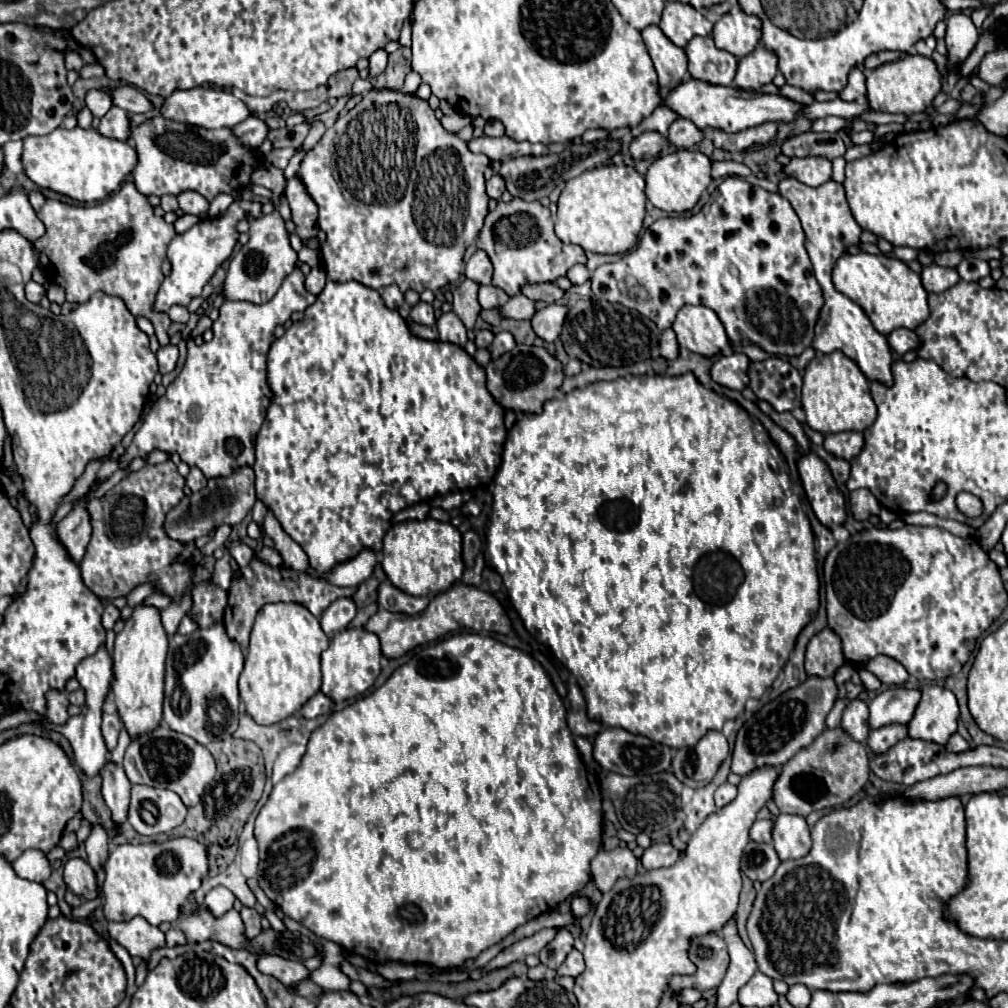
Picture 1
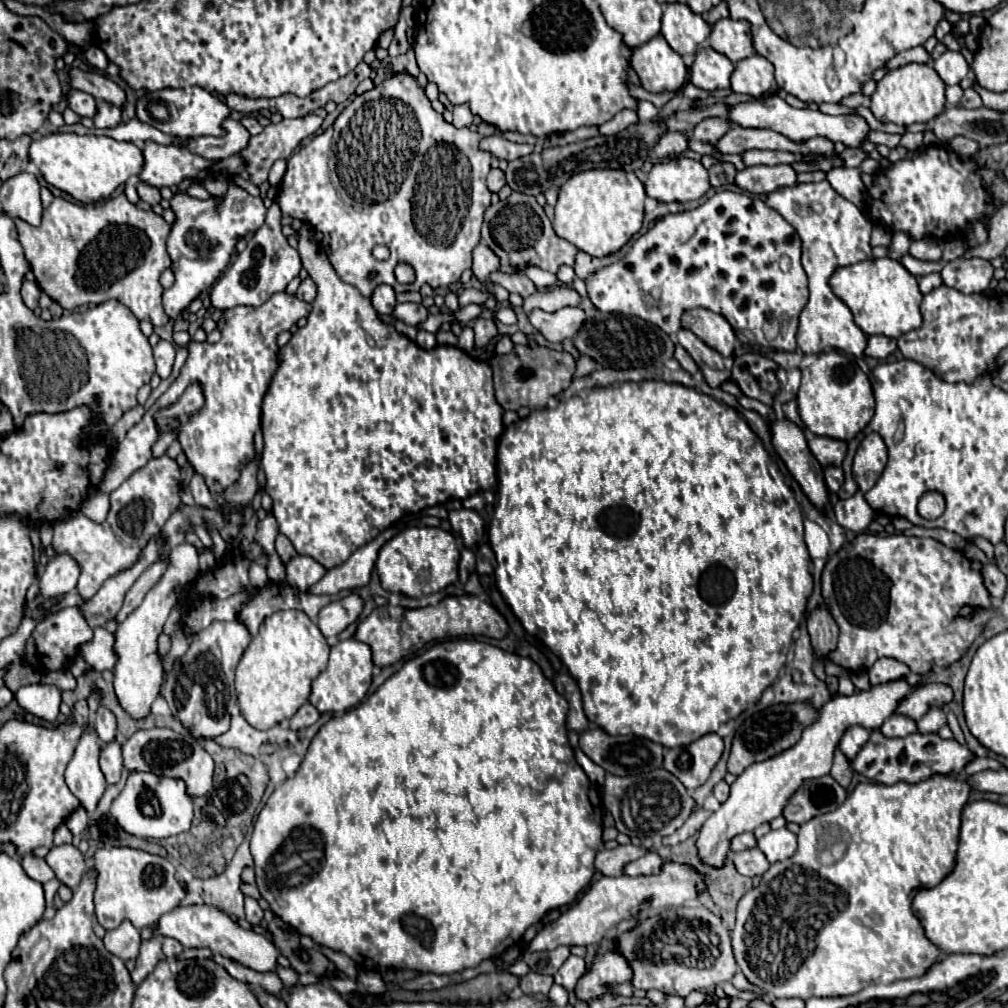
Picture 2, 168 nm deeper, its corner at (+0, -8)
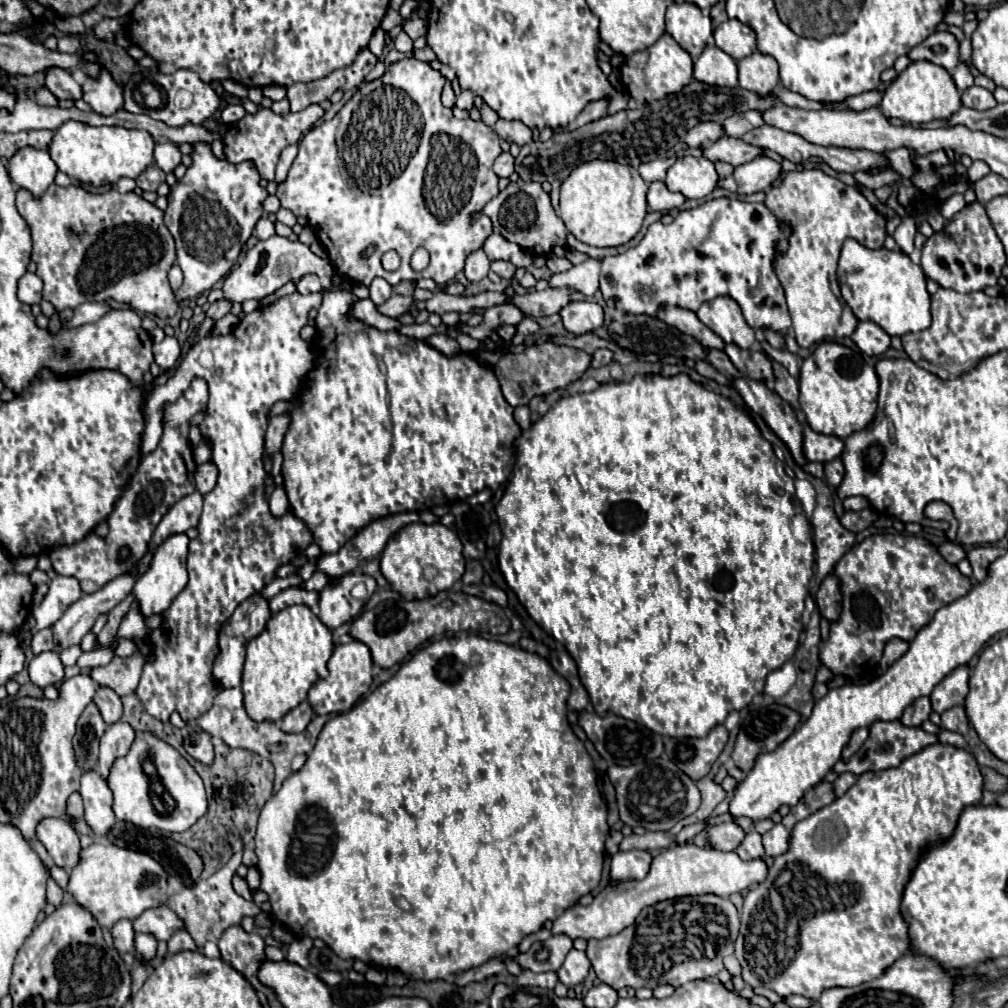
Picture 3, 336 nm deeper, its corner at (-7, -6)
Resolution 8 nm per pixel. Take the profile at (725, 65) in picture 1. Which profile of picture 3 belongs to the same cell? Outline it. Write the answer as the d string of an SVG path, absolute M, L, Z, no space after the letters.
M708 46L694 62L694 78L712 86L738 86L736 60L716 46Z

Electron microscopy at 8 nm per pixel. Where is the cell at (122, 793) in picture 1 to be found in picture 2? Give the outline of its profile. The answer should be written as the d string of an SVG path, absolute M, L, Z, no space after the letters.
M117 740L103 744L99 754L99 764L109 784L119 782L121 770L123 770L123 756L121 756L121 744Z

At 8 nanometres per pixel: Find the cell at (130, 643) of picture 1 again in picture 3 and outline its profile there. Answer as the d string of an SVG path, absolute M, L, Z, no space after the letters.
M174 534L170 536L154 554L152 564L148 572L136 582L134 596L138 602L138 610L144 618L150 618L154 614L162 614L172 606L172 600L186 588L188 584L188 570L186 570L186 556L188 556L188 536L186 534Z

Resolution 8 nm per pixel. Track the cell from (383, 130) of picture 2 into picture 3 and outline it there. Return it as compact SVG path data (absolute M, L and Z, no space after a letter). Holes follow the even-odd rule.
M404 58L404 60L400 60L400 62L394 62L394 64L384 72L384 76L380 76L378 80L372 80L372 82L362 84L362 86L354 92L354 96L342 106L342 110L336 114L334 120L322 122L320 126L312 128L312 130L302 138L298 156L296 156L296 160L292 162L292 168L290 168L290 172L288 172L288 178L278 184L276 196L280 198L282 208L290 210L290 212L296 214L296 216L306 216L306 218L308 218L310 226L314 228L314 232L316 232L320 244L324 246L328 258L332 260L332 264L334 264L336 270L338 270L342 276L346 276L352 284L364 284L364 286L368 286L368 284L372 284L374 278L384 278L384 280L388 280L392 286L396 286L396 284L402 282L402 280L418 282L420 278L432 278L438 286L446 286L450 280L454 280L454 276L456 276L458 272L464 270L464 260L468 258L468 254L480 250L480 248L484 246L484 240L492 234L492 222L490 222L490 218L482 214L480 218L474 220L472 214L474 214L474 212L480 212L480 210L486 206L486 202L490 202L490 200L498 194L498 176L492 172L492 164L494 164L496 156L500 156L500 152L502 152L502 148L500 148L500 138L498 138L496 132L494 132L490 126L486 126L484 122L474 122L474 120L470 120L470 118L464 118L464 120L454 118L452 110L450 110L450 108L444 108L442 102L440 102L440 94L442 94L444 82L446 82L444 76L442 76L440 72L432 70L430 64L426 64L426 62L420 62L420 60L416 60L416 58ZM338 140L342 140L342 144L344 144L342 160L340 160L340 156L338 156ZM370 244L374 244L376 250L374 250L372 256L366 256L366 258L364 258L364 252L366 252L366 248L368 248ZM420 246L424 246L424 248L430 252L430 264L428 264L426 270L414 272L414 270L410 268L410 256L412 256L414 250L420 248ZM388 250L396 250L398 256L400 256L400 260L402 260L402 264L400 264L400 268L398 268L396 272L386 272L386 270L382 268L382 264L380 264L382 254L388 252Z

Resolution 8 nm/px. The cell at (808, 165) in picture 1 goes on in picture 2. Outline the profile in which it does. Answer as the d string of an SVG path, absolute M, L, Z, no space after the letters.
M789 164L747 166L737 172L735 184L751 194L769 194L779 186L797 184L797 178L795 178L795 170Z

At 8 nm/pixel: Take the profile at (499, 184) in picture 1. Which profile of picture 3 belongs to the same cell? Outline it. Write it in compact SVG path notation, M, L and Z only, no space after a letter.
M502 152L494 162L494 174L498 178L510 178L512 172L514 172L514 158L510 152Z

